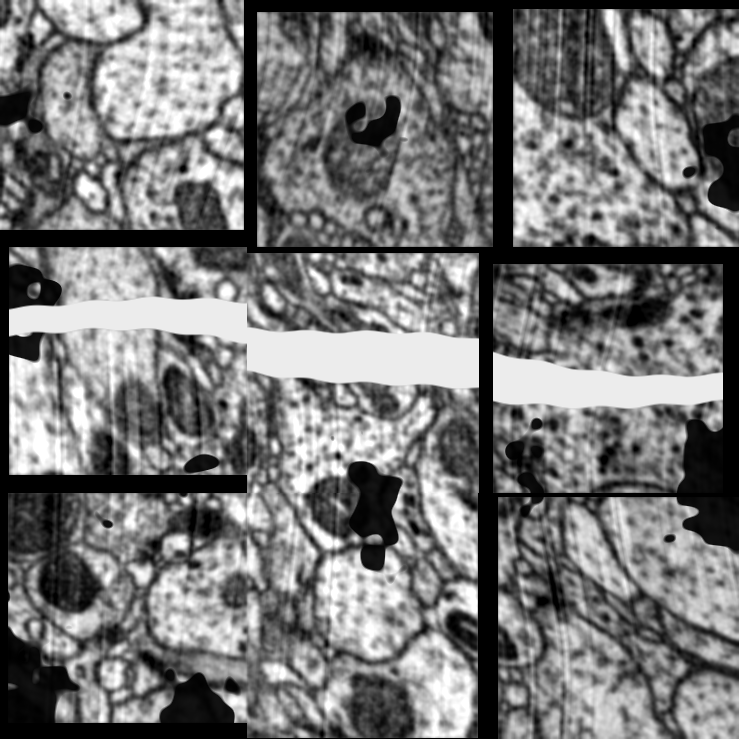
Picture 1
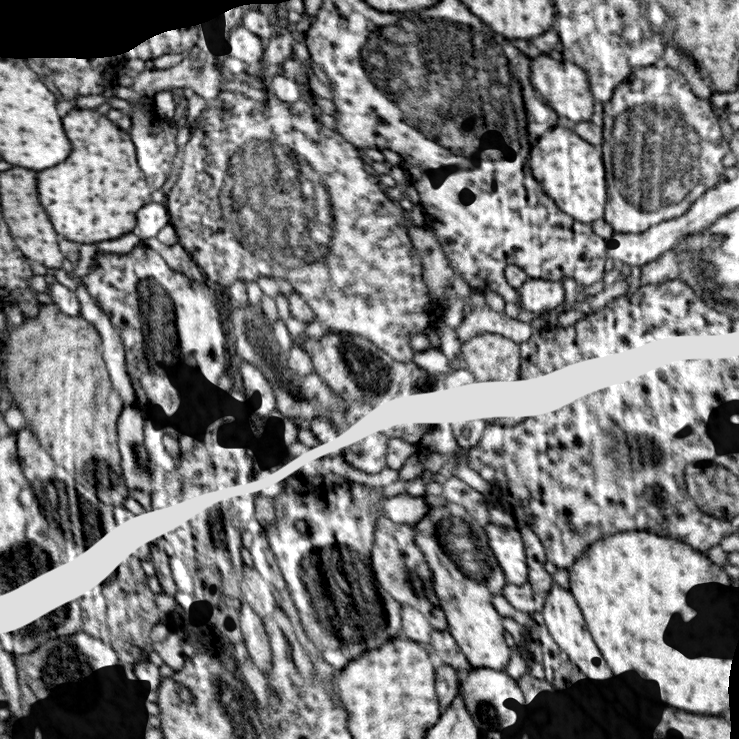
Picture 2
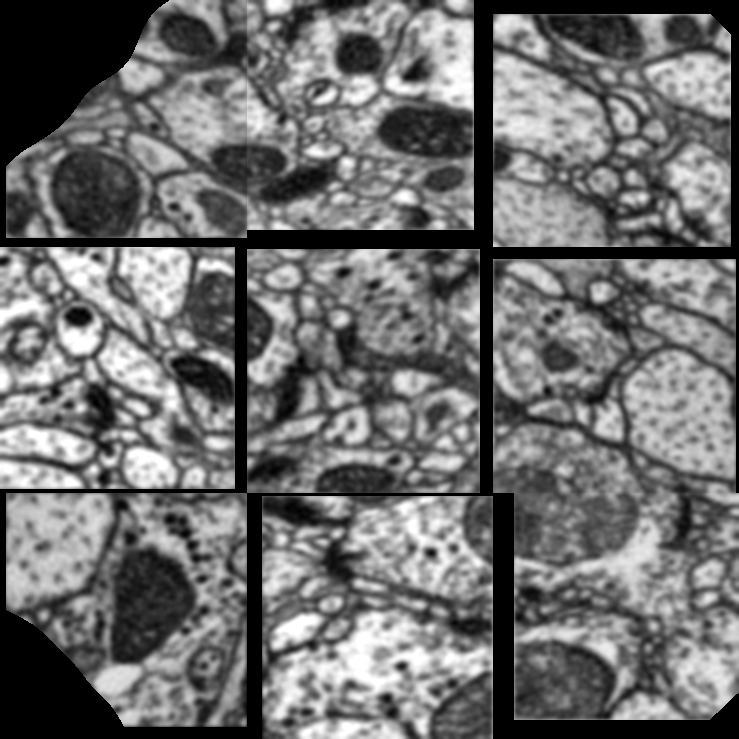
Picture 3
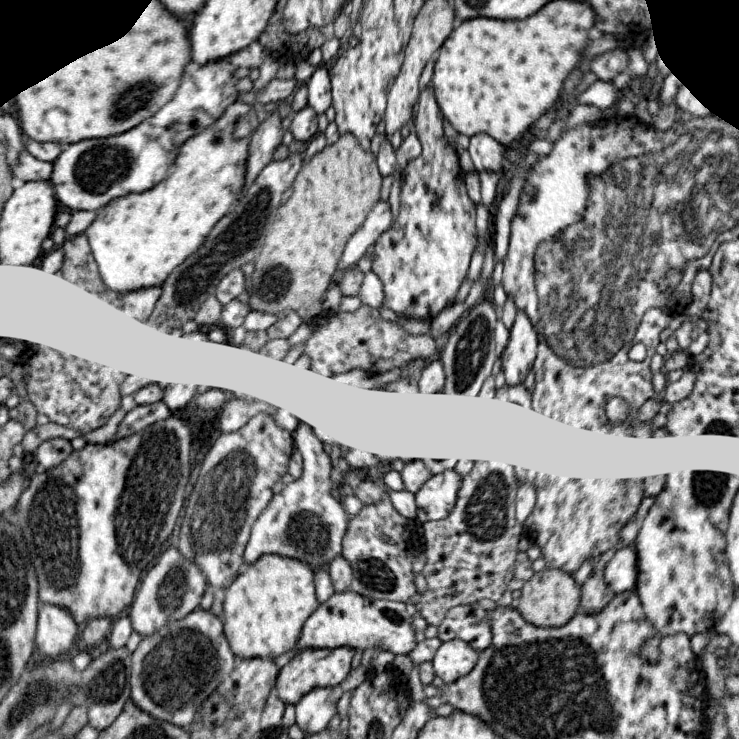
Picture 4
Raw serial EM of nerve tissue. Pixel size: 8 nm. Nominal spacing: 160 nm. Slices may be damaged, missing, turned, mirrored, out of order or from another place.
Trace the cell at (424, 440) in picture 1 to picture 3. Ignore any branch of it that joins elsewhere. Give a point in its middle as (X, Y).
(121, 359)

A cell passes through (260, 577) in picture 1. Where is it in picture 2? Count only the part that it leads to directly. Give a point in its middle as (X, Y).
(253, 628)

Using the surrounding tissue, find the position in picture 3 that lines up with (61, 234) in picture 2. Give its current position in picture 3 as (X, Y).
(670, 344)

